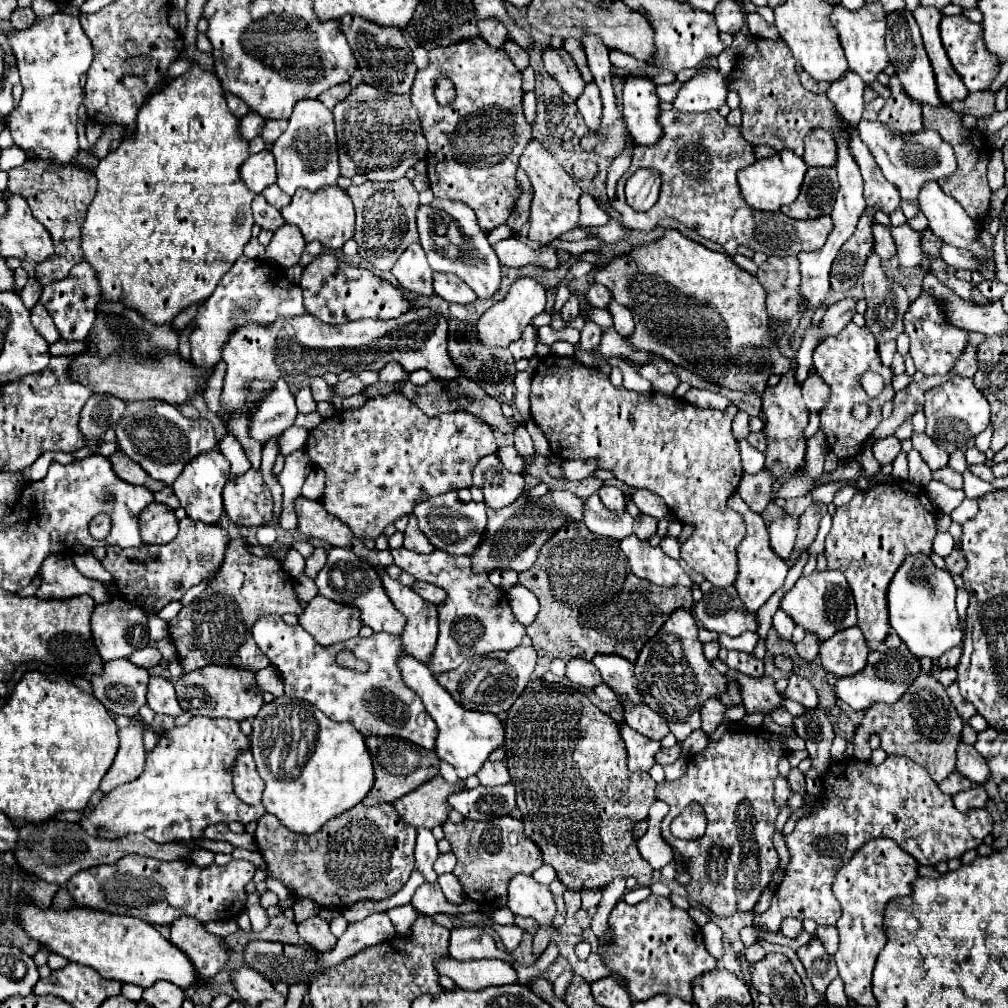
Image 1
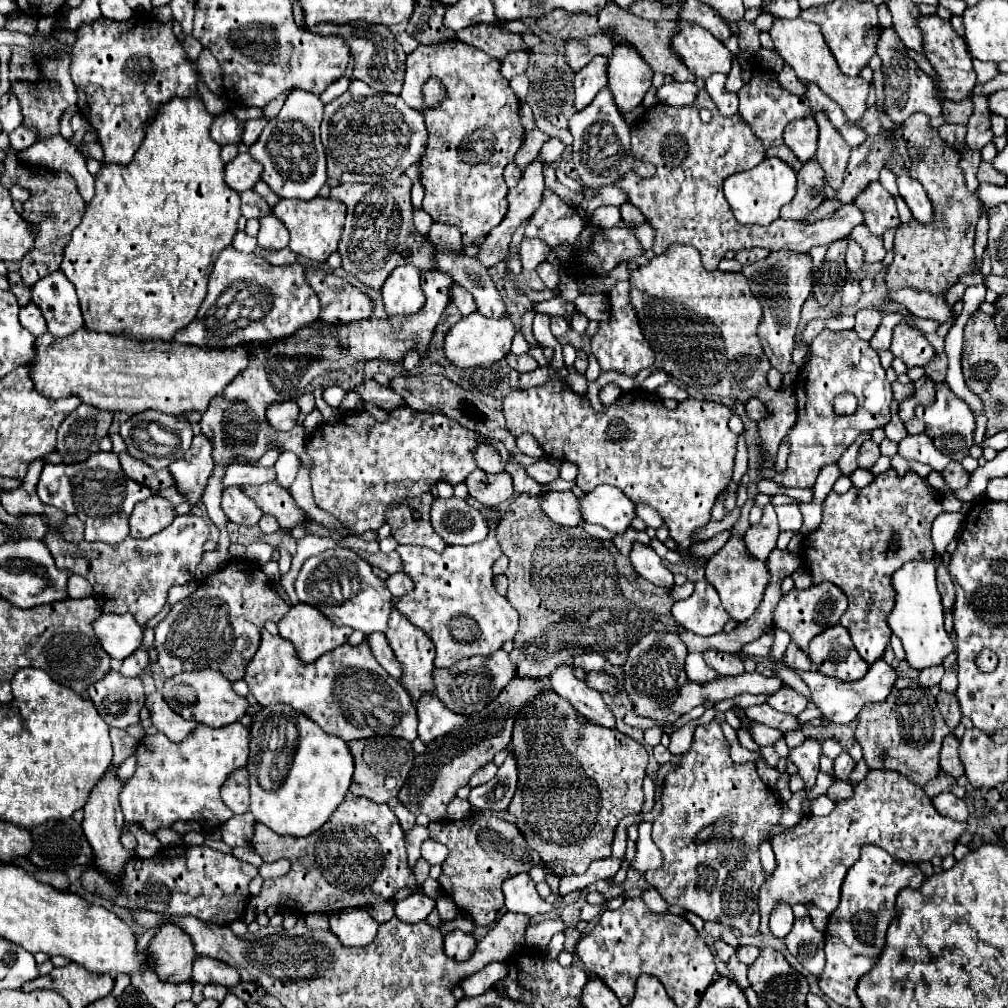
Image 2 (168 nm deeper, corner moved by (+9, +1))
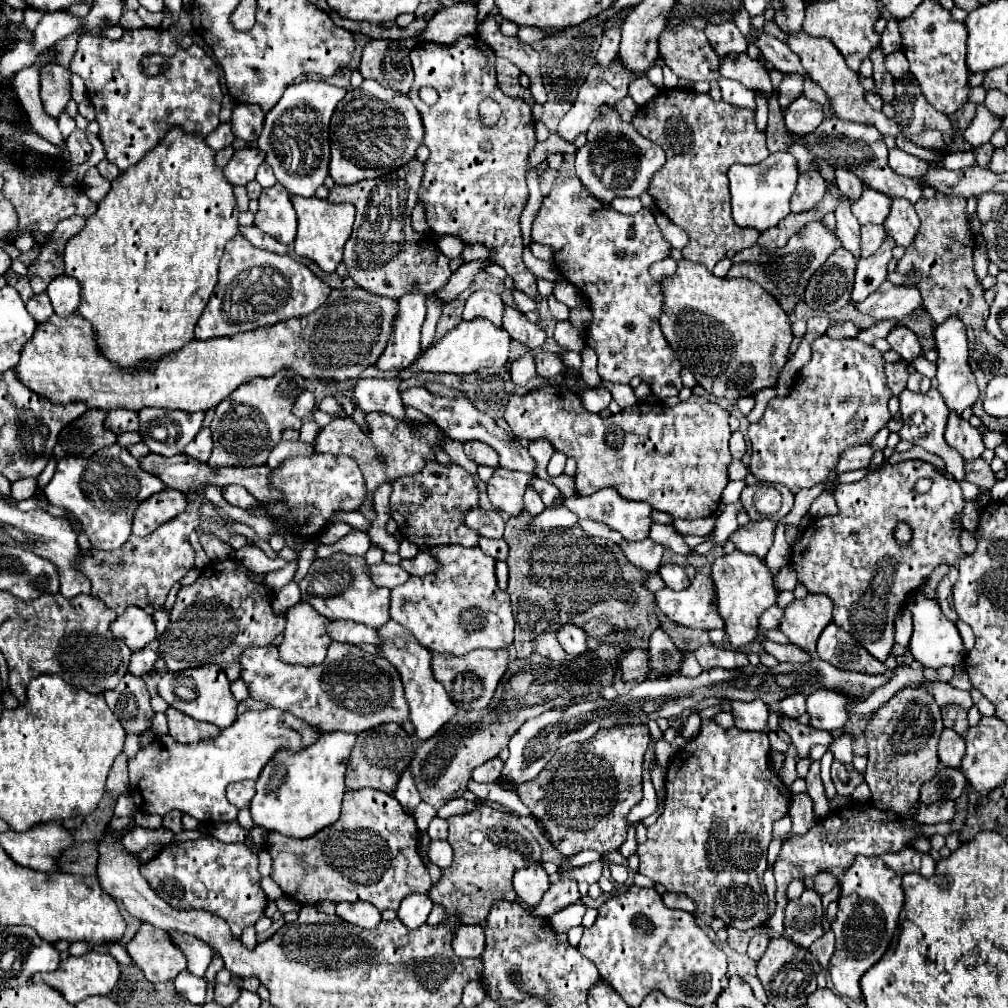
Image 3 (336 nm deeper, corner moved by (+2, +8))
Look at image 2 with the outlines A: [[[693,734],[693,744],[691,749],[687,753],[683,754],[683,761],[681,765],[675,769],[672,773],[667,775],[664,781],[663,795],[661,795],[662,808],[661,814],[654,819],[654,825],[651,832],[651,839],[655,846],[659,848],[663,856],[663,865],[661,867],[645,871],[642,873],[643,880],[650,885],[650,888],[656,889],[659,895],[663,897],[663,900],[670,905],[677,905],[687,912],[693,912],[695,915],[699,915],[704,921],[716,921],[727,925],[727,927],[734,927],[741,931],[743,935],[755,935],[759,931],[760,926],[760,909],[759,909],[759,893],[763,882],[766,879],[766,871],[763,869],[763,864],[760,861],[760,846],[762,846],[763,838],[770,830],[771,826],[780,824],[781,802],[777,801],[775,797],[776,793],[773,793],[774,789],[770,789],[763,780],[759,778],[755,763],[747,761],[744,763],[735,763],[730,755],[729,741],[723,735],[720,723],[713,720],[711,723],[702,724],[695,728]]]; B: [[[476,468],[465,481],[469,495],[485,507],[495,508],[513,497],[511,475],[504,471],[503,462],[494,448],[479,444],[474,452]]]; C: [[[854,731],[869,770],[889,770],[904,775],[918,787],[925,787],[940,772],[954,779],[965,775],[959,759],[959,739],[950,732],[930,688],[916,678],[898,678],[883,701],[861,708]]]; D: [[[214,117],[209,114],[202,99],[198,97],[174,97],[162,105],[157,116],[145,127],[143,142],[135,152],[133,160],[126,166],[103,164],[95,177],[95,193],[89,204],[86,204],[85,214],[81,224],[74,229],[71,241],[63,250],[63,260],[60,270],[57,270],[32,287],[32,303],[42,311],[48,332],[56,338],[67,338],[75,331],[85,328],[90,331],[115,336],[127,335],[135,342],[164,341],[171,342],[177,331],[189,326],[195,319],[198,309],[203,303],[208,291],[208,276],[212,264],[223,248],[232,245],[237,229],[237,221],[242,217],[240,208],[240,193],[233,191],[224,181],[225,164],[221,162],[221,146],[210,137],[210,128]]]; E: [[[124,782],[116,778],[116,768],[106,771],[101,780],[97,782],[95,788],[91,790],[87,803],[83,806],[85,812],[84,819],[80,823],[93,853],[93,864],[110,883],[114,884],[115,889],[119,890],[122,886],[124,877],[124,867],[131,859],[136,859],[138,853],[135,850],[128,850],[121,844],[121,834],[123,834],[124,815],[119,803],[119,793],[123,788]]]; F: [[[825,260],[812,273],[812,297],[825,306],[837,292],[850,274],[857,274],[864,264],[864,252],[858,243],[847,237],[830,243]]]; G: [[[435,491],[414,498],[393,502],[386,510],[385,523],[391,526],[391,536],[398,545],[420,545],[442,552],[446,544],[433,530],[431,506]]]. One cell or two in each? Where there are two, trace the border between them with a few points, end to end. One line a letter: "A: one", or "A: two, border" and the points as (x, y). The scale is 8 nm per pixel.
A: one
B: two, border (476, 468), (478, 467), (490, 473), (503, 470)
C: two, border (950, 732), (942, 739), (940, 746), (938, 762), (941, 771)
D: two, border (60, 269), (75, 289), (84, 327)
E: one
F: two, border (846, 239), (843, 258), (849, 274)
G: one

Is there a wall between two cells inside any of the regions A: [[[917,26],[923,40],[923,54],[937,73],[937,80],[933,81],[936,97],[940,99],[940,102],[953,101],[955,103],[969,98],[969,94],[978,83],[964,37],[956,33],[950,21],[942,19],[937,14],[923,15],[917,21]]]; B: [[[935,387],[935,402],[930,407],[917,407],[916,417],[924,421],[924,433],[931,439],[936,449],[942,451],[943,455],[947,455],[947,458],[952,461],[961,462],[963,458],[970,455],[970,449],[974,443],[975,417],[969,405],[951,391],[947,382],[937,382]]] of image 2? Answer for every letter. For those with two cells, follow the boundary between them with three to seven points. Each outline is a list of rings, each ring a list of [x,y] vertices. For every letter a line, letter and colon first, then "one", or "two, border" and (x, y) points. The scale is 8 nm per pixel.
A: one
B: one

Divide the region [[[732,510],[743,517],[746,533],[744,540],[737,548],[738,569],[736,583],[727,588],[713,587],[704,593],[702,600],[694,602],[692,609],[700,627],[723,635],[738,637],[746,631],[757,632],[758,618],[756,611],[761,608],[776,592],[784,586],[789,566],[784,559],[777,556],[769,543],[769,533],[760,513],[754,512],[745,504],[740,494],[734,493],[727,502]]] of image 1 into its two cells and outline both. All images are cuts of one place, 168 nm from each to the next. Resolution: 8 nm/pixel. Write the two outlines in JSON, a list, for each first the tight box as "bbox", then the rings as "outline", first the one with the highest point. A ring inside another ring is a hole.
[{"bbox":[727,493,789,612],"outline":[[[734,493],[727,502],[732,510],[736,510],[743,517],[746,533],[744,540],[737,548],[738,569],[736,583],[737,595],[740,595],[741,603],[744,603],[748,612],[756,612],[776,592],[784,586],[784,580],[789,572],[789,566],[784,559],[777,556],[769,543],[769,533],[760,513],[754,512],[745,504],[740,494]]]},{"bbox":[692,586,757,637],"outline":[[[735,586],[713,587],[692,609],[700,627],[723,635],[738,637],[746,631],[757,632],[757,612],[748,612]]]}]

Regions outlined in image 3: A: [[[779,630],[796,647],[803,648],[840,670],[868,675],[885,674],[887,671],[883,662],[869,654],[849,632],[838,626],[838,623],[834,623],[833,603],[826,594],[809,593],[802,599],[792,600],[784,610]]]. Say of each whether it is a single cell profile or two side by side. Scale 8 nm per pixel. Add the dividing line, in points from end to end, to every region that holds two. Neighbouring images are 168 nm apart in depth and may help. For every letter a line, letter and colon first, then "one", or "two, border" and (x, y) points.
A: two, border (832, 620), (818, 636), (815, 647), (816, 655)

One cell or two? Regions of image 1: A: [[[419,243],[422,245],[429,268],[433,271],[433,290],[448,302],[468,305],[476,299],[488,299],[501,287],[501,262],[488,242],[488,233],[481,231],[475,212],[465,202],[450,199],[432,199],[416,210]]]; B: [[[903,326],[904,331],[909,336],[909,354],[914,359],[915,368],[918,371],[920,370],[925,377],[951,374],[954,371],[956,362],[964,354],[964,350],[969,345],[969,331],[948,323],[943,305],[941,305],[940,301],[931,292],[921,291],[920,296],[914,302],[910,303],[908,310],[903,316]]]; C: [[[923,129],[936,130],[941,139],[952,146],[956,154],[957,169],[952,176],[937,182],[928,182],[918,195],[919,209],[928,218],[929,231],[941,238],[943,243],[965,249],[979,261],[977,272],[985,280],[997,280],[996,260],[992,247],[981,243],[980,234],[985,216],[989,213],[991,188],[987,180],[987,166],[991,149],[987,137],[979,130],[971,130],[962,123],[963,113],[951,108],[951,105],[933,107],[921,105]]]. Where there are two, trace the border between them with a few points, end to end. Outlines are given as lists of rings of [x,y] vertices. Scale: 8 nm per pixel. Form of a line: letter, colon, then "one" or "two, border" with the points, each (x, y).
A: two, border (433, 271), (449, 272), (457, 275), (474, 292), (477, 298)
B: one
C: two, border (939, 183), (939, 187), (960, 205), (980, 229)

